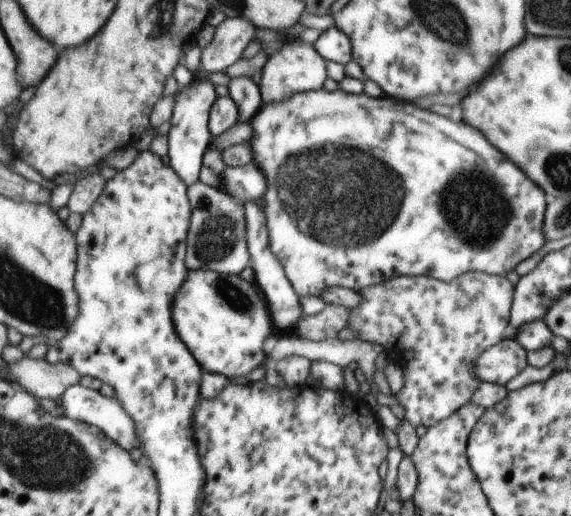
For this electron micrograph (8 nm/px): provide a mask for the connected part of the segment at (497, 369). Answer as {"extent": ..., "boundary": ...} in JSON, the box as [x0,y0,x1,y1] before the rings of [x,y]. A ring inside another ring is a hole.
{"extent":[471,337,528,386],"boundary":[[[506,337],[486,349],[471,366],[482,382],[507,386],[528,366],[528,350],[516,338]]]}

